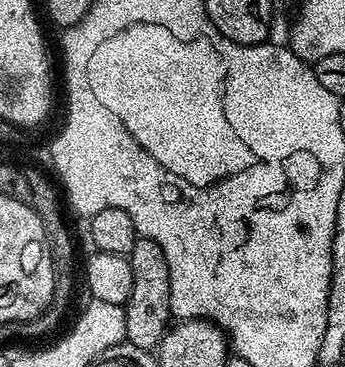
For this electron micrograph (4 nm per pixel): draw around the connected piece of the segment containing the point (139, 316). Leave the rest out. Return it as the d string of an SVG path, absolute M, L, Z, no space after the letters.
M138 236L135 247L127 254L131 263L131 295L124 303L126 331L124 340L140 349L156 350L165 330L171 325L171 271L160 240Z

